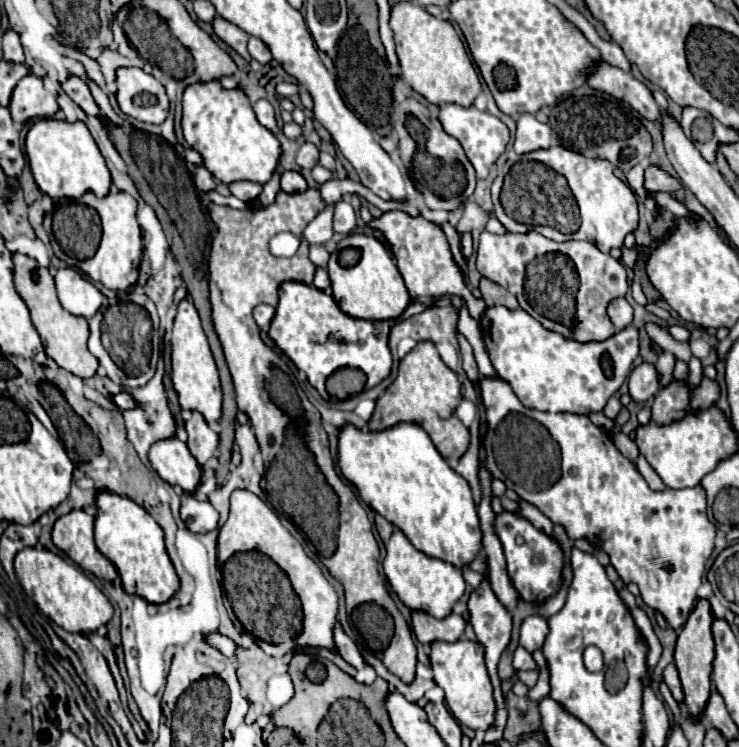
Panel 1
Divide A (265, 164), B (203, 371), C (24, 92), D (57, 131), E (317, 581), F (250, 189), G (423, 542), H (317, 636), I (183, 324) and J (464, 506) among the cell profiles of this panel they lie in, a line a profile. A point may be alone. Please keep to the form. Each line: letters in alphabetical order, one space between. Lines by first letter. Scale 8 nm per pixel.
A
B I
C
D
E H
F
G J

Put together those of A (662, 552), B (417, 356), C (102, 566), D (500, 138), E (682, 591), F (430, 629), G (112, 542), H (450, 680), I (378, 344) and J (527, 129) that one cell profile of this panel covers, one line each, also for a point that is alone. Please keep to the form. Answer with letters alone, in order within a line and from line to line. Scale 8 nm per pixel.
A E
B
C
D
F
G
H
I
J

